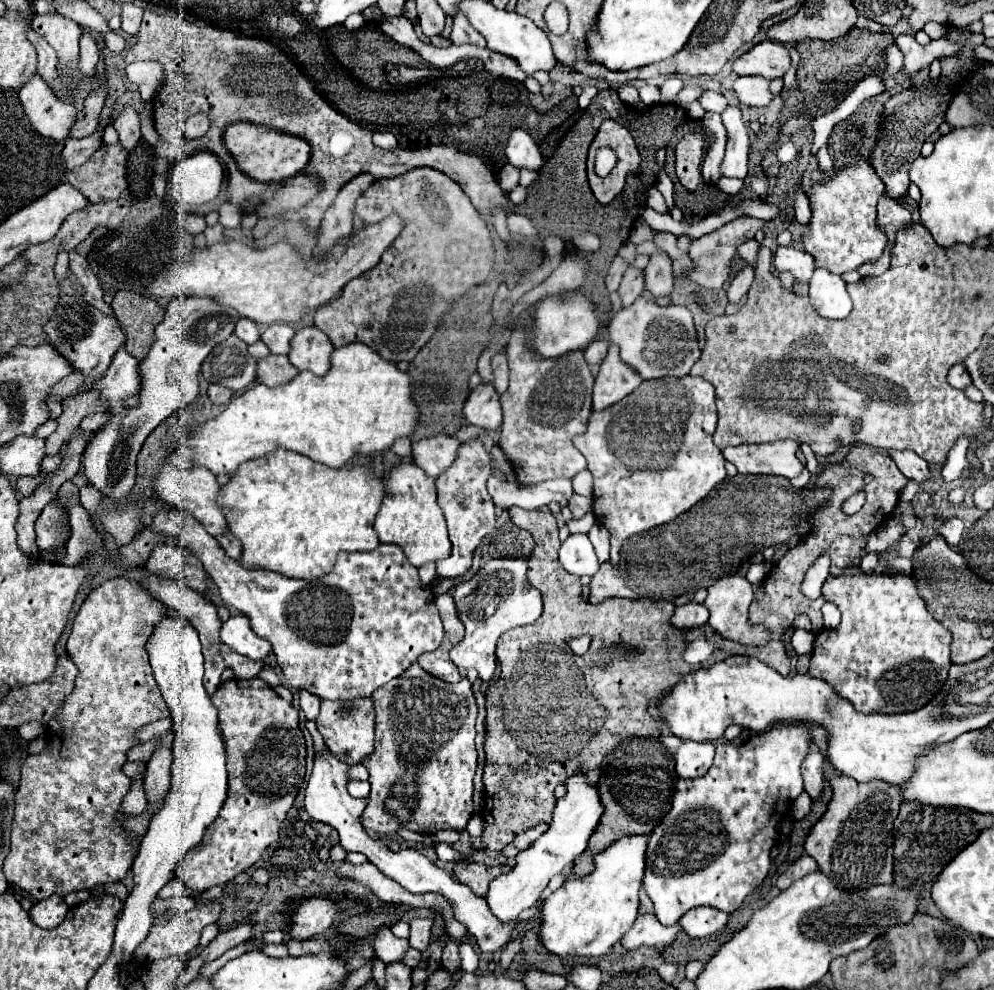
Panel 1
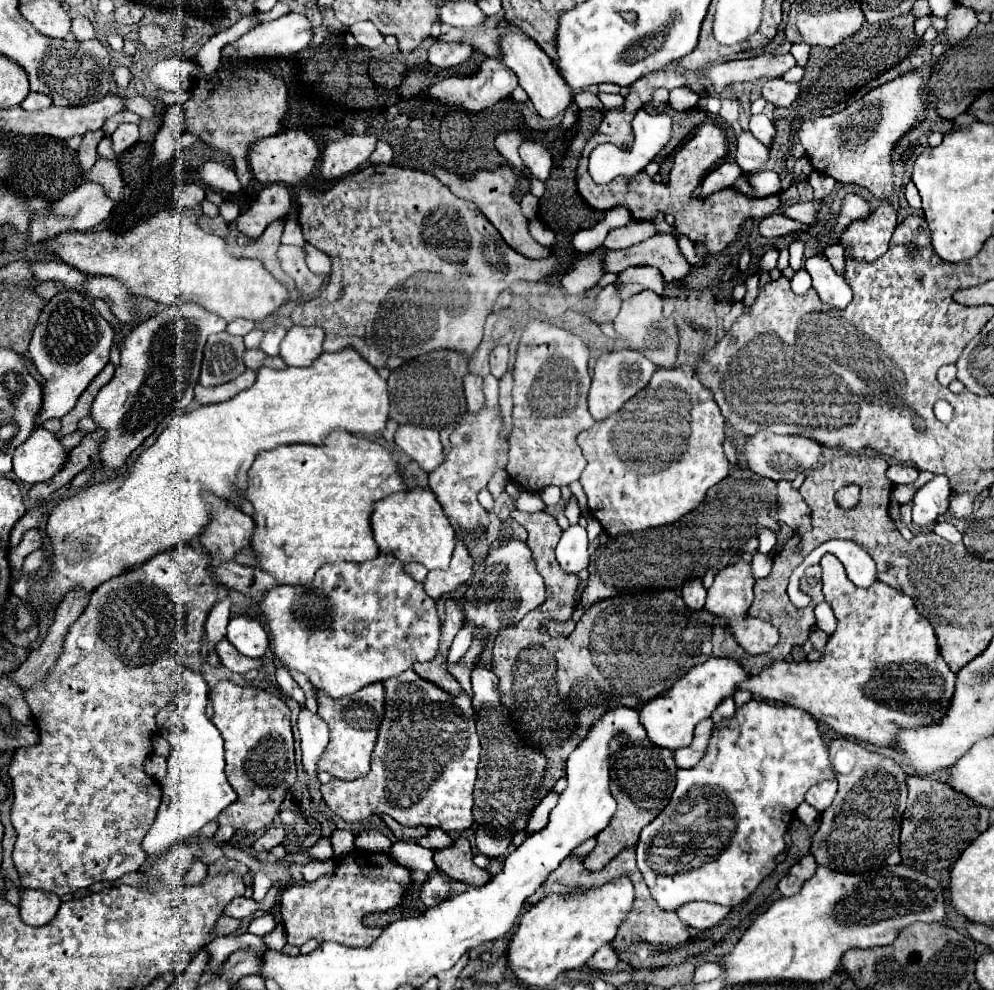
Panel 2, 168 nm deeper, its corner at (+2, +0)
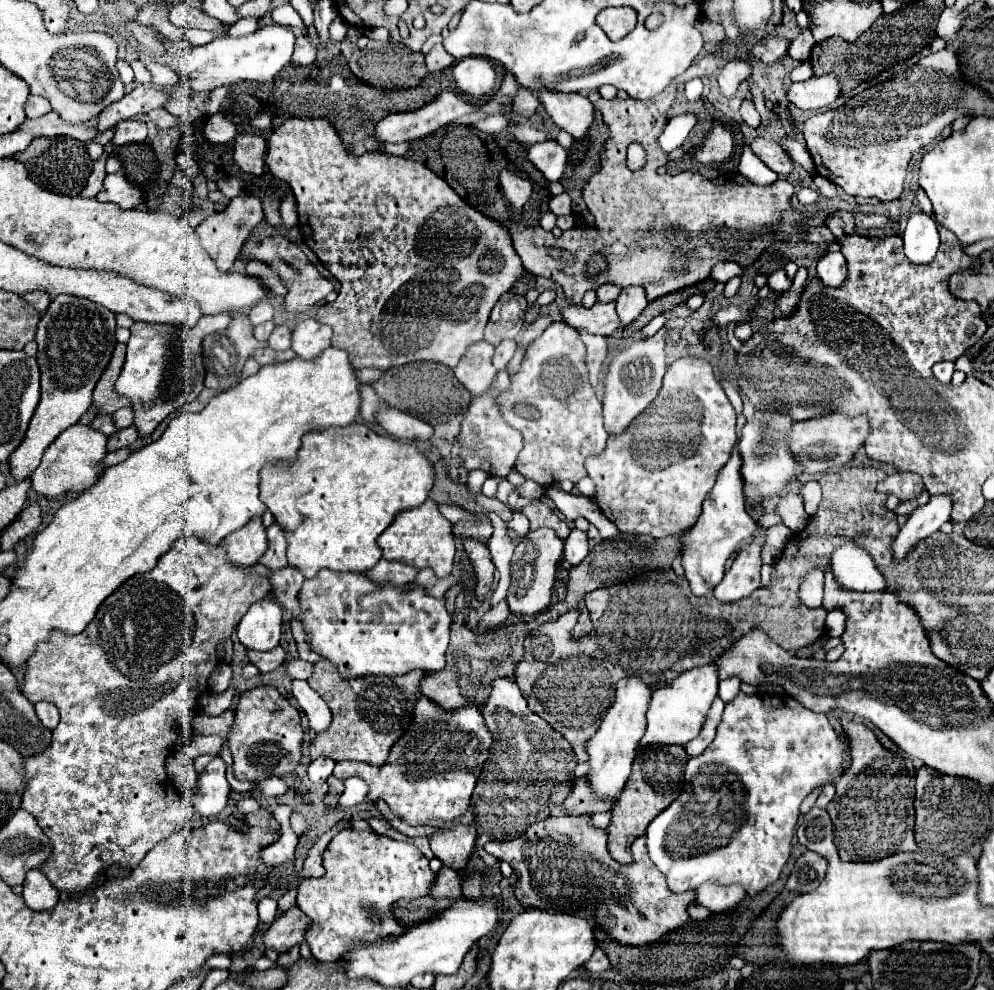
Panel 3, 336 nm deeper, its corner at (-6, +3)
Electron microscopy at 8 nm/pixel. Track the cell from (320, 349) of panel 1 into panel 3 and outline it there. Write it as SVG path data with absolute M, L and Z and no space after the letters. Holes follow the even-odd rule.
M304 319L292 333L292 351L300 359L314 359L330 347L332 327L322 325L316 319Z

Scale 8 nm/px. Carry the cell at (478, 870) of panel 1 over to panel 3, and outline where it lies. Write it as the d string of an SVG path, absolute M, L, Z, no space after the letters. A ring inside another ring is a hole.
M458 823L454 829L442 827L430 837L430 849L434 855L452 869L464 869L470 861L476 845L476 827Z

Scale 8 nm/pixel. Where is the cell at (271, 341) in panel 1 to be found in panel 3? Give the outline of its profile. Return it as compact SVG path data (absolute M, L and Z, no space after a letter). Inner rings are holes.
M276 325L270 339L268 339L268 345L272 349L290 349L290 339L292 339L292 331L288 325Z

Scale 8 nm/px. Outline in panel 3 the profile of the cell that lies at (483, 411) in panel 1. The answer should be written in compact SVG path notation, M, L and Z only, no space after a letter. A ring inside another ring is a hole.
M478 341L468 347L468 353L454 367L454 377L472 393L482 395L494 383L496 367L492 365L494 347L486 341Z

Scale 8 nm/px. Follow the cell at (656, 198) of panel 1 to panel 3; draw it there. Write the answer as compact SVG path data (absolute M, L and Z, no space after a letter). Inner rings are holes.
M722 261L712 269L712 279L720 281L720 283L728 283L736 275L742 275L742 267L732 261Z

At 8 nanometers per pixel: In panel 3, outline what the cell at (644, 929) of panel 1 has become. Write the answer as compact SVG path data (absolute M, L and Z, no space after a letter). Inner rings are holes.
M596 949L594 955L592 955L592 959L590 959L588 963L584 963L584 969L590 971L590 973L600 973L600 971L610 969L610 961L608 961L608 957L602 953L602 949Z

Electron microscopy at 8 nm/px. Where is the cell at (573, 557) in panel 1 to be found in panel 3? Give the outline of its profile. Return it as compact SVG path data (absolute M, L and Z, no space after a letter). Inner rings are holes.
M572 529L564 543L564 559L570 565L578 565L586 555L588 555L588 537L582 531Z

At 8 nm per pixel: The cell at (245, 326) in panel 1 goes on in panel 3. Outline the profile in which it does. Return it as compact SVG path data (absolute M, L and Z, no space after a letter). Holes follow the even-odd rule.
M262 301L260 305L254 305L252 309L250 309L250 321L252 321L252 325L260 325L260 323L264 323L264 321L270 321L272 317L274 317L274 307L270 305L270 303L266 303L266 301Z

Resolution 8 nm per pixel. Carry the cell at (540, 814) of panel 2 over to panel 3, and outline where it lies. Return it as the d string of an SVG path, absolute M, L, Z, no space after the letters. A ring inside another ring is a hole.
M580 777L576 779L576 783L572 785L570 797L564 801L564 805L554 807L552 815L560 815L560 813L600 813L600 811L610 811L612 809L612 801L596 801L596 793L590 793L588 787L588 777Z

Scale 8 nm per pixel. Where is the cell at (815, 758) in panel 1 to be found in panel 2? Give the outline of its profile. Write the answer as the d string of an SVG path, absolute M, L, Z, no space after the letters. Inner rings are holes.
M822 780L822 782L814 784L806 792L806 802L810 806L814 806L818 812L822 812L822 810L826 810L832 804L832 800L836 796L836 788L838 788L836 780Z

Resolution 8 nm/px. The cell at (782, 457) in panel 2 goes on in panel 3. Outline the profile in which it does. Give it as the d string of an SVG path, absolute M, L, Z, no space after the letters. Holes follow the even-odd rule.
M828 413L828 415L818 415L808 421L798 421L792 427L790 433L790 449L796 453L796 459L800 465L804 465L804 473L826 473L838 467L844 467L850 463L856 455L856 451L864 445L866 437L870 433L870 421L864 415L858 417L848 417L842 413Z

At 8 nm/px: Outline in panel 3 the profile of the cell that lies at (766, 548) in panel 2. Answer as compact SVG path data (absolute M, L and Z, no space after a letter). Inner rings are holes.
M734 449L734 455L724 465L724 469L718 473L716 485L706 495L706 501L702 503L702 513L700 513L696 525L688 533L684 533L684 537L680 539L684 573L686 573L686 579L690 581L692 593L698 595L698 597L708 595L722 581L722 577L724 577L724 563L744 543L750 543L750 541L758 539L758 541L766 541L772 547L782 549L788 543L790 537L792 537L792 533L784 525L776 525L776 527L768 529L766 533L762 533L760 527L752 521L752 517L746 513L744 495L742 495L740 455Z

